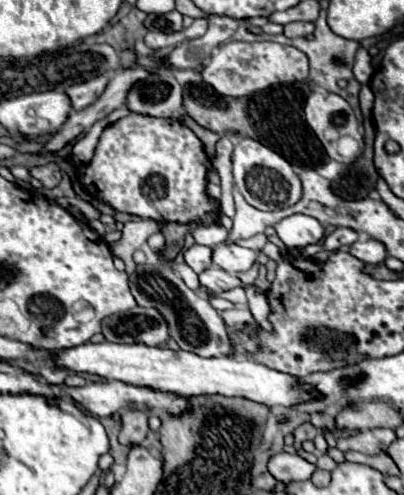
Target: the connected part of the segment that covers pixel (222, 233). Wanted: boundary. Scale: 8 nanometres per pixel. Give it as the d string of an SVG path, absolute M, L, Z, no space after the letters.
M211 223L207 227L201 227L199 231L193 231L197 243L201 245L219 245L227 239L227 229L221 223Z

